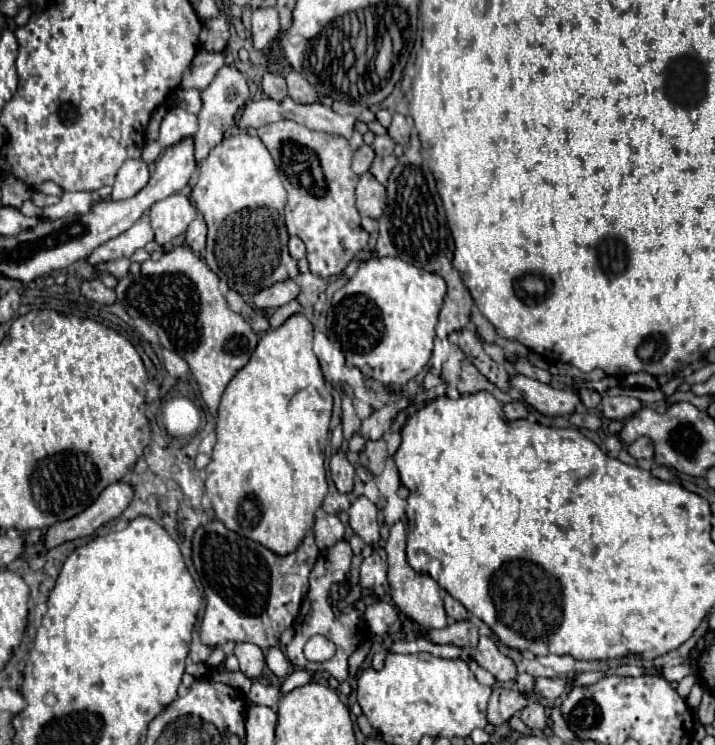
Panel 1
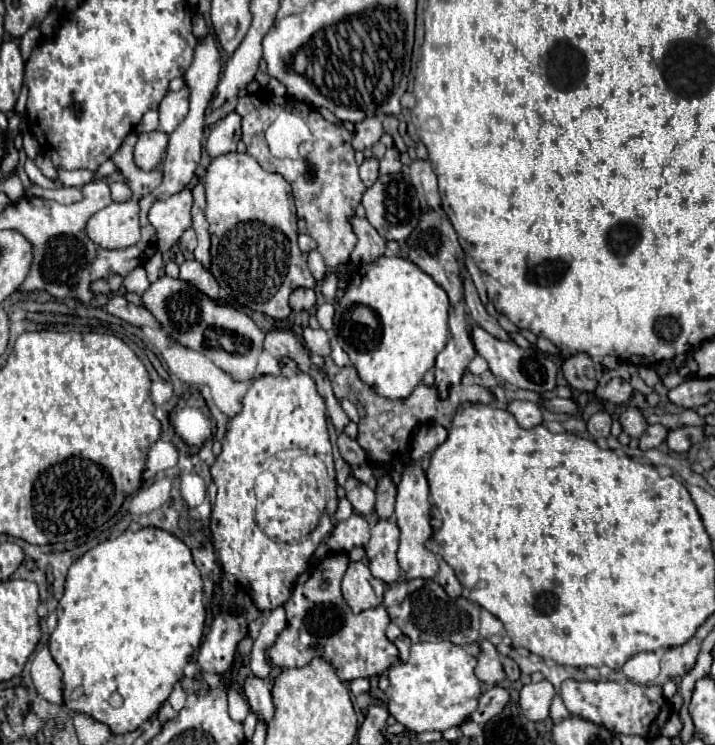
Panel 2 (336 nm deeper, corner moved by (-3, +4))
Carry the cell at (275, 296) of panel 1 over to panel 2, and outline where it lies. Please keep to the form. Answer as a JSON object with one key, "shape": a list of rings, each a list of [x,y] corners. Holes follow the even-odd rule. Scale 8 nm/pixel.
{"shape":[[[298,287],[298,289],[294,289],[292,295],[290,295],[290,307],[292,307],[292,311],[312,309],[314,303],[316,303],[316,293],[314,293],[314,289]]]}

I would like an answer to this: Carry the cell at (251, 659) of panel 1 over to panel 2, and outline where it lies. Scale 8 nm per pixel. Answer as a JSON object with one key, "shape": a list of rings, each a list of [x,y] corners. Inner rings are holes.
{"shape":[[[250,675],[244,681],[244,693],[246,693],[246,699],[248,699],[252,711],[268,723],[270,717],[274,715],[274,705],[272,705],[272,693],[266,687],[266,683],[262,679]]]}

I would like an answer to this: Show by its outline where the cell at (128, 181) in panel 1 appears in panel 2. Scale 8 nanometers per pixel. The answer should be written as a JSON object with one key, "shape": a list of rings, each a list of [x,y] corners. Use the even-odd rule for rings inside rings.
{"shape":[[[160,131],[140,133],[138,143],[134,147],[134,163],[142,171],[152,171],[160,163],[166,145],[168,145],[168,135]]]}

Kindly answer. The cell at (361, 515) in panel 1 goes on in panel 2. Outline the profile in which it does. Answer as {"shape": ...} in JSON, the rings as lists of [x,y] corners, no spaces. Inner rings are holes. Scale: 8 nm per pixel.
{"shape":[[[348,477],[344,489],[346,489],[346,499],[352,503],[356,513],[366,517],[366,515],[370,515],[374,511],[374,507],[376,507],[376,493],[370,487],[360,483],[356,477]]]}

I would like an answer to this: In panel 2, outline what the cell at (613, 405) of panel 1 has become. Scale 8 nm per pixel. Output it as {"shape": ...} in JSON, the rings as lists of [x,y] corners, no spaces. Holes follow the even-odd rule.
{"shape":[[[610,379],[604,387],[600,385],[596,389],[596,397],[600,397],[602,401],[610,401],[610,403],[626,403],[632,397],[632,387],[624,381],[624,379]]]}

